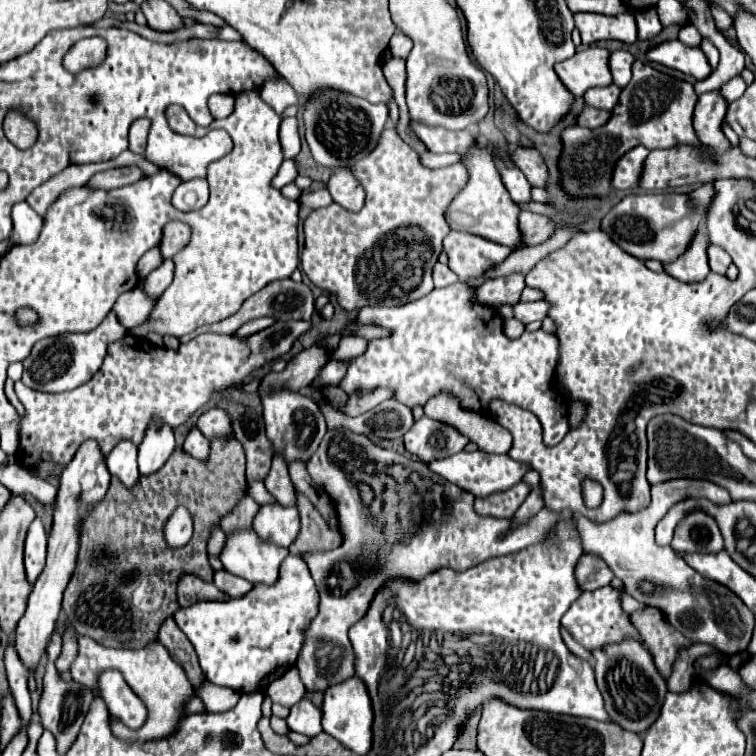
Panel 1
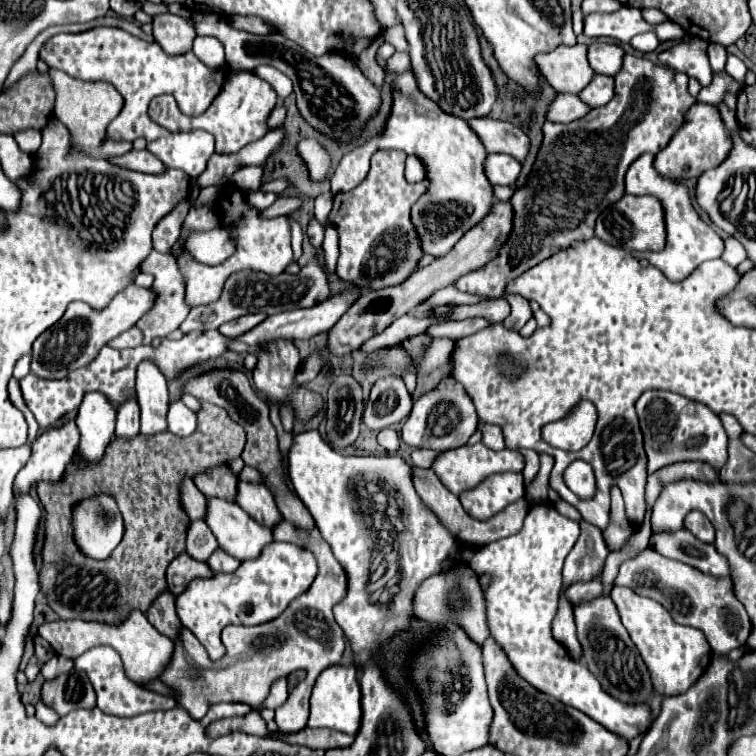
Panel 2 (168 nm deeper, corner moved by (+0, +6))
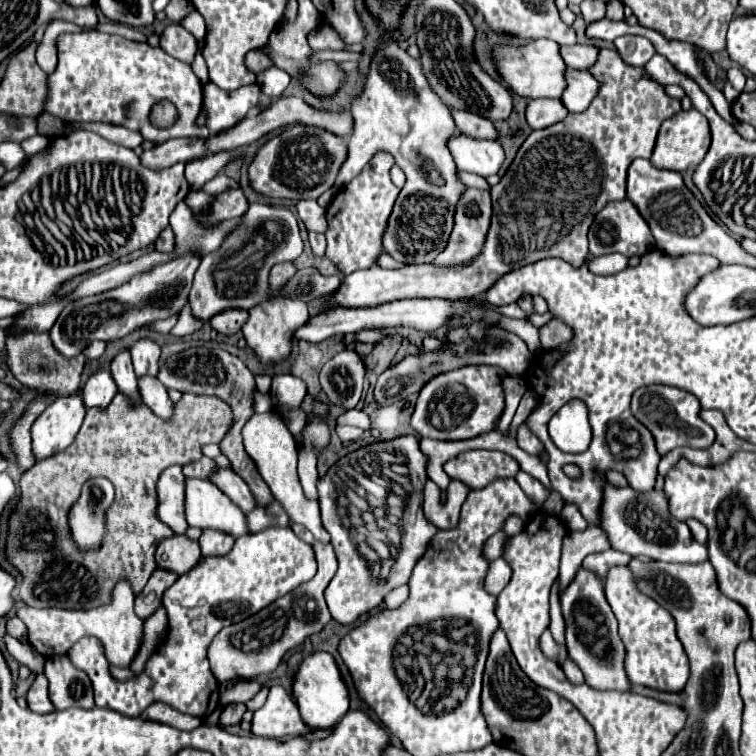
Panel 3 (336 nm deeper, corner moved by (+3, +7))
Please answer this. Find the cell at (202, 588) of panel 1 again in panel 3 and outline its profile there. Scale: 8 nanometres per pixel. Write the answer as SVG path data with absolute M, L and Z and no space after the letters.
M175 534L157 546L157 566L175 574L187 574L201 562L201 550L195 540Z

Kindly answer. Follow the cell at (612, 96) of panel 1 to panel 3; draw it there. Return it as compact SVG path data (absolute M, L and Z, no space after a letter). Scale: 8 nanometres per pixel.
M567 70L567 88L561 96L569 112L583 112L589 108L599 92L599 82L587 70Z

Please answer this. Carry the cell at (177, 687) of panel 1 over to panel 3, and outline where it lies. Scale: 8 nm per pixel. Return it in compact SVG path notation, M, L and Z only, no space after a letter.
M119 582L113 590L113 602L109 606L93 608L93 610L59 610L59 608L21 608L17 610L17 616L27 624L29 628L29 642L45 656L53 654L67 654L71 646L81 640L83 636L97 636L105 644L107 660L113 666L129 668L133 658L137 656L141 644L143 644L143 620L137 618L133 610L133 592L129 582Z

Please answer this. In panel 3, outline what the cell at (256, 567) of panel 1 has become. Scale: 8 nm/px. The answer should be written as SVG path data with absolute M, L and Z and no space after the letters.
M193 478L185 484L185 514L189 526L201 530L211 528L233 538L249 534L249 526L241 508L237 508L213 482Z

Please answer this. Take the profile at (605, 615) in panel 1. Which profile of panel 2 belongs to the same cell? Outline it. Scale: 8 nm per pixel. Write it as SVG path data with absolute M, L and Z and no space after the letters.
M600 575L592 581L578 581L578 583L570 585L566 591L566 597L572 605L580 603L580 601L590 601L598 595L602 595L602 577Z

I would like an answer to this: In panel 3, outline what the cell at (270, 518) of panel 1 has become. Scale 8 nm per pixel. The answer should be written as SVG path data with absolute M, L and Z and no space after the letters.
M217 470L217 474L211 478L211 482L215 482L217 488L221 492L225 492L245 514L249 514L257 506L247 482L243 478L239 478L239 474L235 474L233 470Z

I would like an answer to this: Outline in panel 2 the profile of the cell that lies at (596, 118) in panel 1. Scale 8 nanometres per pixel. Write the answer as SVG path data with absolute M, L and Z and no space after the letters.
M558 93L554 101L550 103L546 111L546 121L552 123L570 123L588 113L588 105L580 101L578 95L568 95L568 93Z

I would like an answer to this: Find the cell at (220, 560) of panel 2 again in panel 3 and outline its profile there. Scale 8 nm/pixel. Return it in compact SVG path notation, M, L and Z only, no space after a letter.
M205 530L199 538L201 554L207 556L227 556L235 544L235 538L229 538L229 534L217 534L215 530Z

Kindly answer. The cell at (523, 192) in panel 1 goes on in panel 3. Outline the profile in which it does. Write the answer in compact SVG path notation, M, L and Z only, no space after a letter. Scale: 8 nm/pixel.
M463 134L451 140L449 150L459 170L473 172L483 178L497 174L505 162L505 152L499 142L473 140L473 138L465 138Z

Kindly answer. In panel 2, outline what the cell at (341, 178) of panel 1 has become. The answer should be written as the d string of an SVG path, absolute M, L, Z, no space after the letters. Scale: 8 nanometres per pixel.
M412 69L396 75L390 87L392 109L384 129L366 143L356 145L340 159L330 179L332 193L352 191L356 185L360 185L368 175L370 157L378 149L398 149L406 151L406 155L418 157L426 169L426 179L430 185L428 191L412 205L412 225L420 235L424 255L440 257L446 255L456 245L456 241L490 211L494 203L492 185L484 177L482 169L486 149L464 119L440 111L440 107L416 87Z

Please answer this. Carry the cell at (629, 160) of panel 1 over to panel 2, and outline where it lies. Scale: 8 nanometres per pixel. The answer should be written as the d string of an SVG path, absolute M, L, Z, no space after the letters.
M644 153L630 165L630 169L626 173L626 193L652 195L652 197L660 199L660 203L664 207L664 217L666 217L666 247L660 253L648 253L648 257L638 257L638 259L648 259L652 265L660 267L668 279L682 281L700 263L704 263L708 259L718 259L724 251L724 239L708 223L704 223L700 219L700 215L696 213L696 209L690 203L688 187L654 171L652 161L654 161L654 155Z

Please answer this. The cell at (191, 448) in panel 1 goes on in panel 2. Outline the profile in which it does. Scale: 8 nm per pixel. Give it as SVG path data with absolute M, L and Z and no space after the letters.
M180 399L168 403L168 431L186 437L196 431L196 415Z

